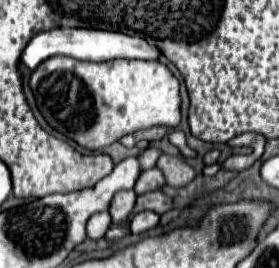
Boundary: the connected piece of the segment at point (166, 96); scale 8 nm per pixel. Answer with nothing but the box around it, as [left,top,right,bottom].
[29,57,181,151]

